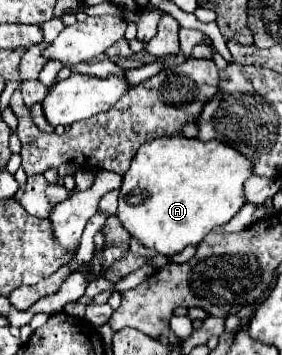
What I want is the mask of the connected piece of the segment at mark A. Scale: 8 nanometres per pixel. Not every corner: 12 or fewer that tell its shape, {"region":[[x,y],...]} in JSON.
{"region":[[155,138],[117,216],[143,246],[197,246],[247,202],[251,160],[223,142]]}

